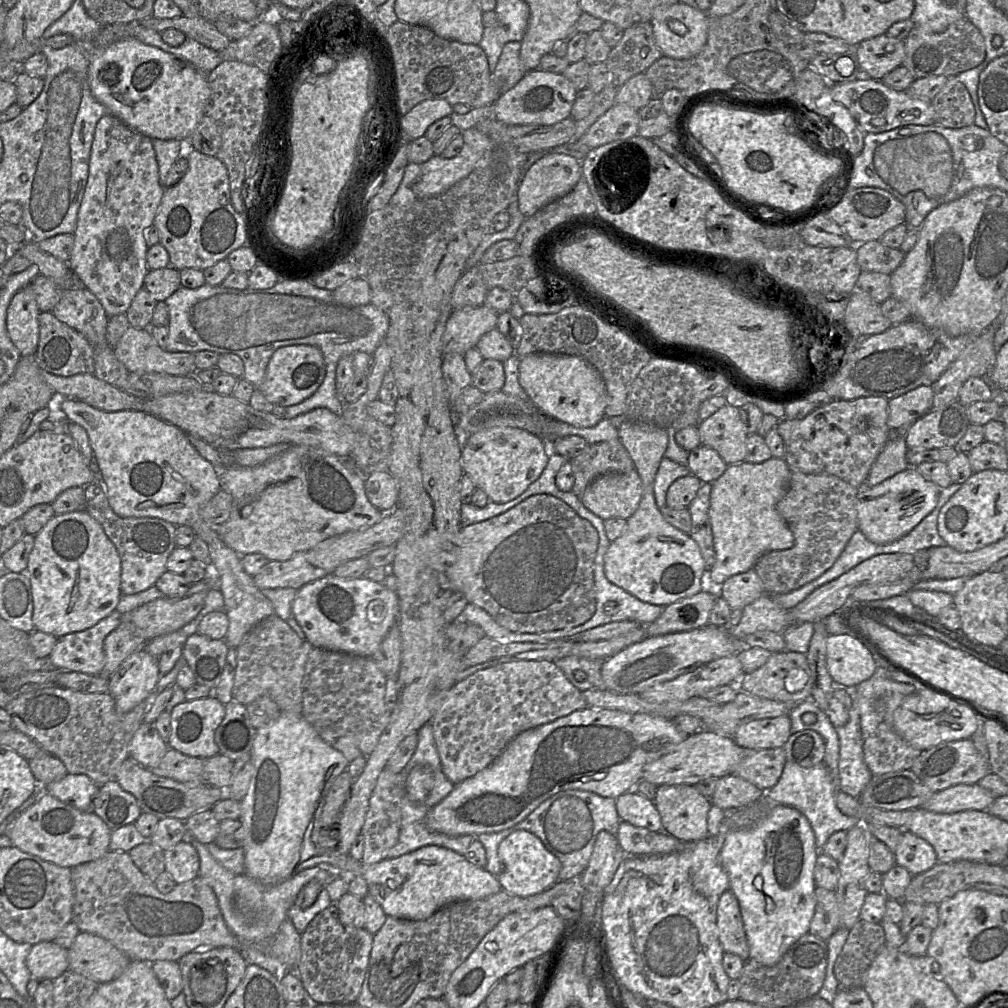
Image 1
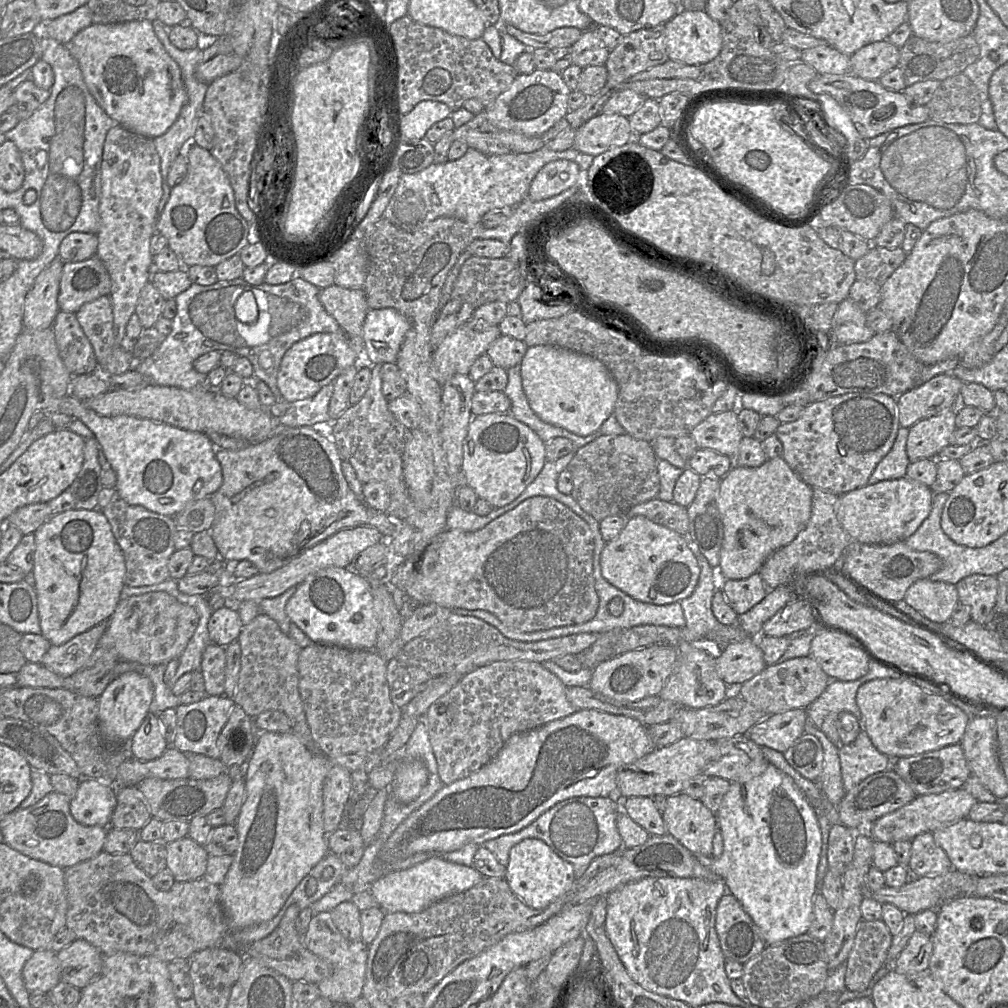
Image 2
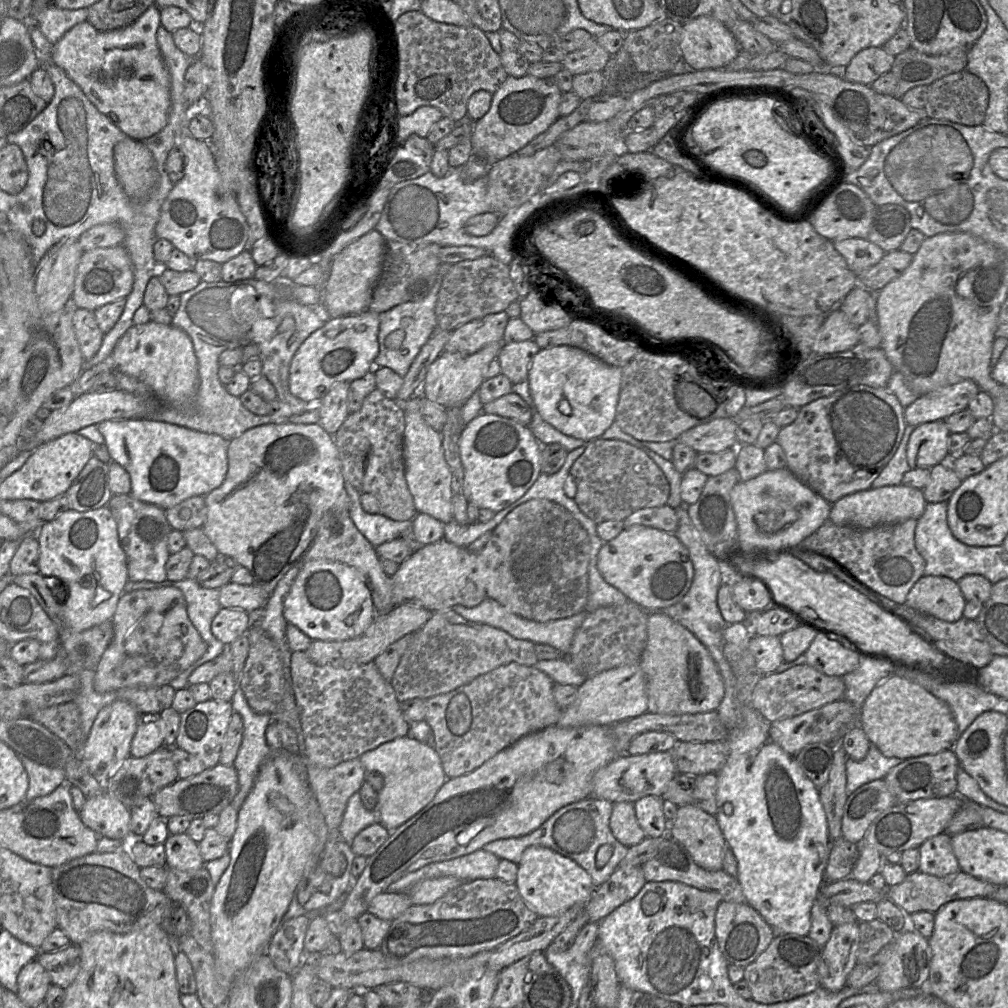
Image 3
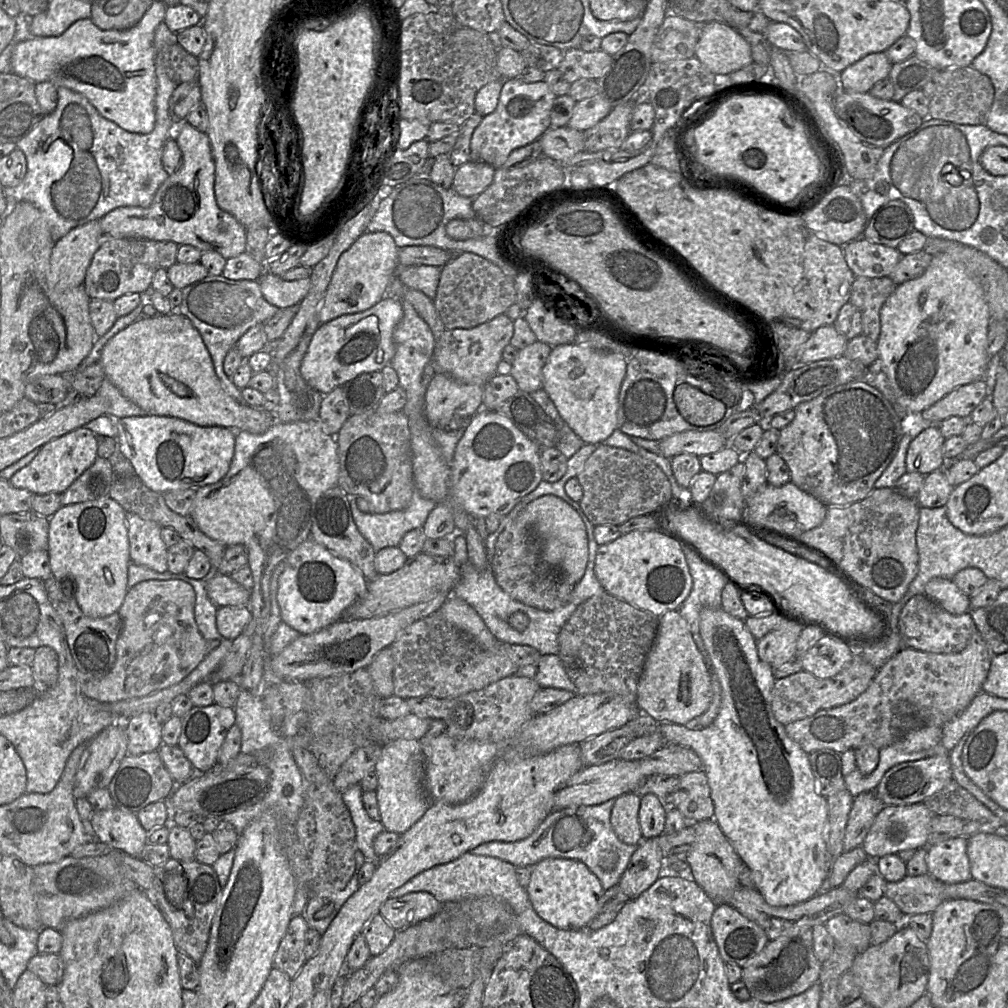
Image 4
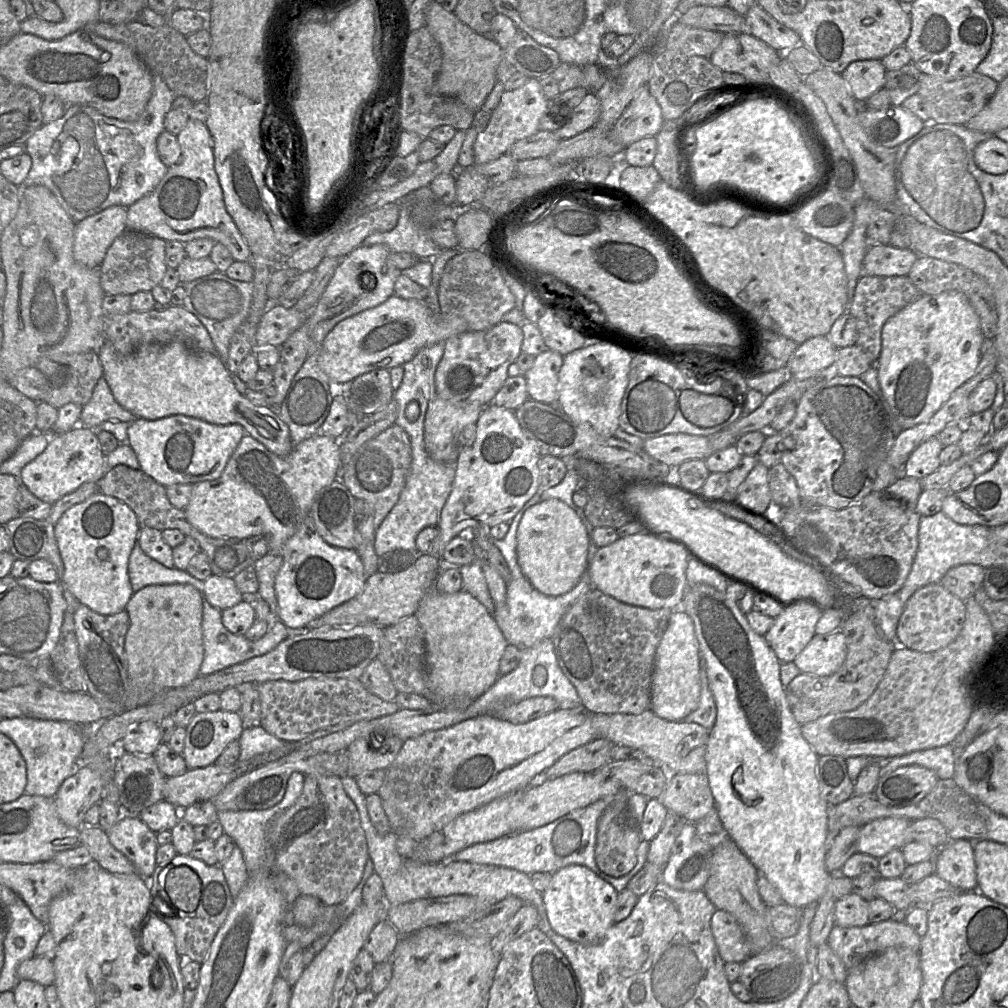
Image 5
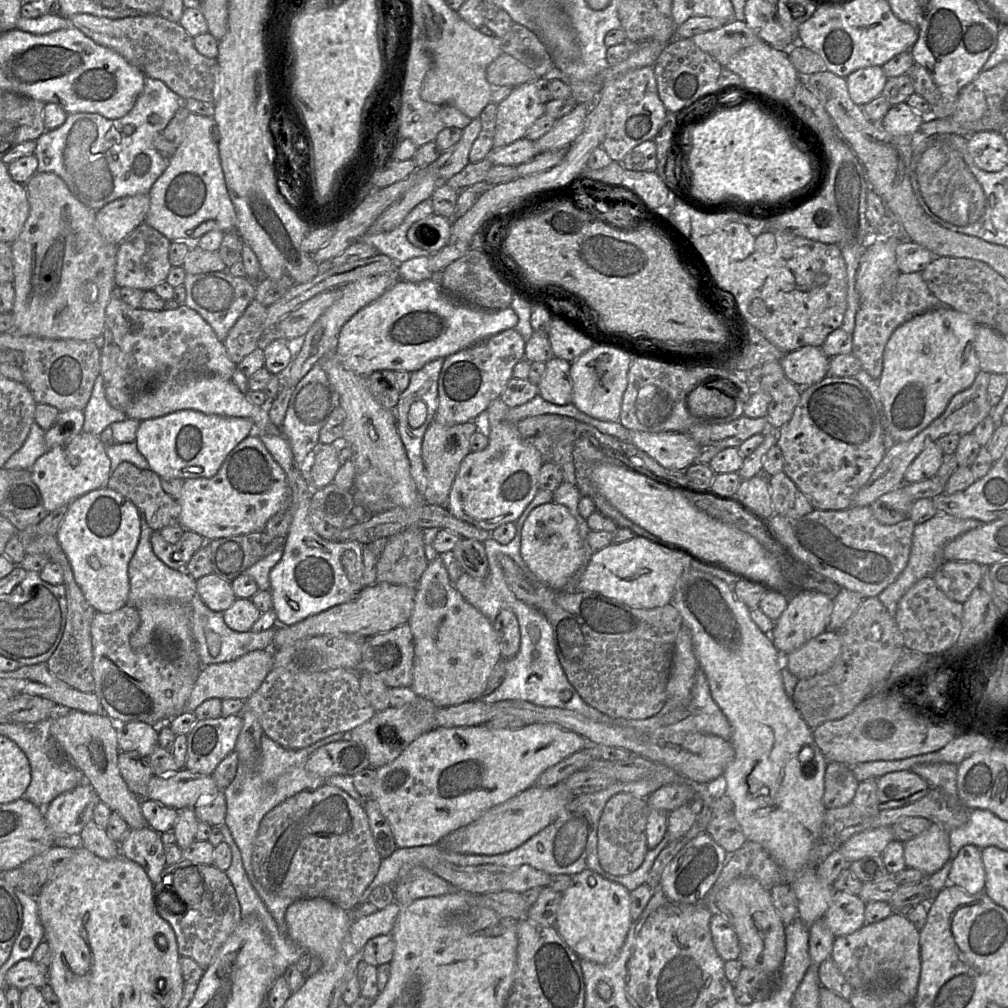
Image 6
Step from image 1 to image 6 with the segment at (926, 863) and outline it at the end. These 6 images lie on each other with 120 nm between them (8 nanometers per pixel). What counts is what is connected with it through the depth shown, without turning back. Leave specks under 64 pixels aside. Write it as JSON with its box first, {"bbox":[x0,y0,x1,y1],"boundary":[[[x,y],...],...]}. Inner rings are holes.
{"bbox":[948,845,985,894],"boundary":[[[974,845],[963,846],[952,863],[948,881],[949,884],[956,885],[969,894],[983,892],[985,870],[981,849]]]}

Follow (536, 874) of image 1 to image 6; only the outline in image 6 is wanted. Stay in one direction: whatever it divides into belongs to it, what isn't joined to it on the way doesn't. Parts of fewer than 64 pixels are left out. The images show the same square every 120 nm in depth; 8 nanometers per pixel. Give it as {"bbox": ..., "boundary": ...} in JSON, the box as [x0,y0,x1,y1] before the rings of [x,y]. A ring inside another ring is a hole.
{"bbox":[554,870,632,963],"boundary":[[[592,870],[570,876],[571,884],[562,892],[554,927],[580,959],[609,963],[621,950],[632,923],[630,891]]]}

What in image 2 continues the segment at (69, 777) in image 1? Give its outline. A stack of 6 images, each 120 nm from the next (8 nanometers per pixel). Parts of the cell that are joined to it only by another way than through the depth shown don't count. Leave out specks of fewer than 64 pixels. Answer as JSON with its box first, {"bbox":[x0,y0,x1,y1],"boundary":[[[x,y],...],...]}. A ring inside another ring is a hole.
{"bbox":[70,778,117,827],"boundary":[[[95,778],[81,779],[76,795],[70,799],[71,815],[86,826],[109,827],[117,803],[116,791],[114,784]]]}

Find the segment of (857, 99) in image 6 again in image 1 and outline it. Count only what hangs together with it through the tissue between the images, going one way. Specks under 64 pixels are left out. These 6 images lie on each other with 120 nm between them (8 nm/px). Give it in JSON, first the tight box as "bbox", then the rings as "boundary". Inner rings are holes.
{"bbox":[855,35,906,80],"boundary":[[[889,35],[866,39],[855,47],[863,75],[882,80],[895,68],[903,65],[906,56],[905,40]]]}

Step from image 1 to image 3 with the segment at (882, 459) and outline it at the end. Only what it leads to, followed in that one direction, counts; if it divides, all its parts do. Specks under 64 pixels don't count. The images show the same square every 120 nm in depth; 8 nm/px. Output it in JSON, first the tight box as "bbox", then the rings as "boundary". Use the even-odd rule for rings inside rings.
{"bbox":[871,425,915,489],"boundary":[[[906,425],[898,449],[878,477],[872,482],[871,488],[876,489],[888,485],[902,484],[903,475],[911,469],[907,462],[907,444],[915,427]]]}

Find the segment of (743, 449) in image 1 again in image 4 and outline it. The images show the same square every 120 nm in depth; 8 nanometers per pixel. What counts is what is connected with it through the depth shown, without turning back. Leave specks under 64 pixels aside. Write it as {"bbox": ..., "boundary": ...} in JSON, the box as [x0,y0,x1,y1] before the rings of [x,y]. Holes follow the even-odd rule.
{"bbox":[659,429,729,459],"boundary":[[[716,429],[708,431],[690,430],[660,440],[659,451],[661,456],[668,459],[682,453],[701,457],[720,451],[729,442]]]}

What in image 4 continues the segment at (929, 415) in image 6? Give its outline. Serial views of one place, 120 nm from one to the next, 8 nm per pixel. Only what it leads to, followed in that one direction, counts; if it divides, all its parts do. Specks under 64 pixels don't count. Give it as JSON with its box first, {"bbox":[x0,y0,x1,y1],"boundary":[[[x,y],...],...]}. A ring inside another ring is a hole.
{"bbox":[877,254,990,417],"boundary":[[[947,254],[933,255],[930,265],[920,277],[905,281],[896,286],[895,290],[886,299],[880,309],[880,334],[877,340],[878,367],[887,375],[898,404],[900,404],[909,415],[919,417],[923,410],[936,403],[955,388],[984,379],[989,362],[989,356],[987,354],[989,323],[990,310],[983,287],[968,273],[963,264],[954,261]]]}

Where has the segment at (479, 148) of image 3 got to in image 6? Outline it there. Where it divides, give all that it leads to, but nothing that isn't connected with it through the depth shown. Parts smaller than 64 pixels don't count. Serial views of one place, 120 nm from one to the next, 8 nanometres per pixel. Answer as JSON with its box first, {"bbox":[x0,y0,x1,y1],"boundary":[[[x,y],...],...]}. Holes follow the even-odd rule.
{"bbox":[493,82,545,148],"boundary":[[[535,82],[515,87],[507,98],[497,104],[493,148],[524,138],[531,125],[544,114],[545,104],[538,97]]]}

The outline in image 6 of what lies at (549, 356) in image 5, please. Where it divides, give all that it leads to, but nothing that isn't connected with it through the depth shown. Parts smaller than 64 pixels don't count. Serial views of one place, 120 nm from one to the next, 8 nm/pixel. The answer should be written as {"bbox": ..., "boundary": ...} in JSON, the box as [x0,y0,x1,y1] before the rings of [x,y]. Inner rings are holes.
{"bbox":[537,357,572,405],"boundary":[[[557,357],[546,362],[545,373],[537,384],[538,394],[546,401],[567,405],[572,402],[571,362]]]}

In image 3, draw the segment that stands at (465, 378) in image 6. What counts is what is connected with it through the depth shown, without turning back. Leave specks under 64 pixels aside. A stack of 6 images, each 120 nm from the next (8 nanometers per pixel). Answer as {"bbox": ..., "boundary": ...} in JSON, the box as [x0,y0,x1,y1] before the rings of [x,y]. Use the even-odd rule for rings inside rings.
{"bbox":[444,311,509,354],"boundary":[[[505,311],[469,321],[450,332],[444,351],[473,354],[489,343],[502,340],[509,317]]]}

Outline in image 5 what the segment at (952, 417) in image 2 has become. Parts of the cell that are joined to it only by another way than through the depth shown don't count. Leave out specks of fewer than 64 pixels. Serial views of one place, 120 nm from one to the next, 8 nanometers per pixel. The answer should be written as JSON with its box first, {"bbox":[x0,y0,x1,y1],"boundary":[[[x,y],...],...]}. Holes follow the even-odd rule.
{"bbox":[903,436,943,480],"boundary":[[[937,436],[920,444],[904,464],[903,474],[920,480],[932,474],[941,465],[940,453],[943,447]]]}

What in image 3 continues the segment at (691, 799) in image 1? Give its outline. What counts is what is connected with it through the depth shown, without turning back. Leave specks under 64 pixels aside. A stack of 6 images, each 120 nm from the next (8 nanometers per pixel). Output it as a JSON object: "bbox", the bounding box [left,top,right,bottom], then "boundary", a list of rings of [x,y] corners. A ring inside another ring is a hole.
{"bbox":[668,803,728,869],"boundary":[[[691,803],[678,806],[676,817],[669,824],[668,835],[680,843],[703,869],[723,869],[728,844],[716,815],[710,815]]]}

